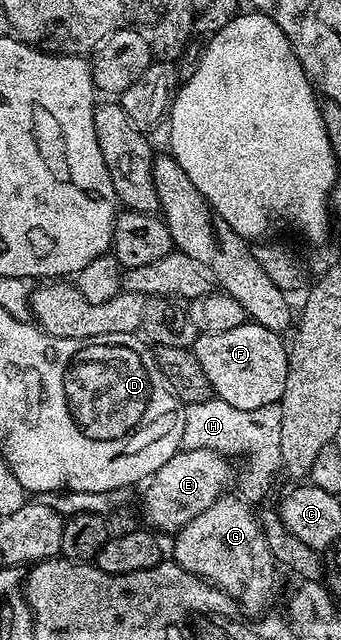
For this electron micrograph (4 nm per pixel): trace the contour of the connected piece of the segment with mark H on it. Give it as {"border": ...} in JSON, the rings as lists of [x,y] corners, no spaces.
{"border":[[[210,398],[185,408],[185,433],[181,442],[185,448],[211,450],[226,458],[246,456],[249,461],[241,476],[239,492],[250,505],[257,506],[269,492],[273,471],[281,468],[282,434],[283,418],[277,404],[259,406],[259,410],[239,410],[235,406],[227,406],[227,402]]]}

